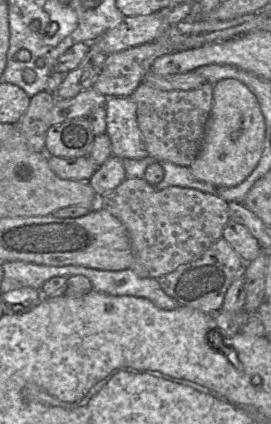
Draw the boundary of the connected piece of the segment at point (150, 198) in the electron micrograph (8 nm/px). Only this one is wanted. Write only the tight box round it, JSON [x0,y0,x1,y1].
[98,178,230,278]

